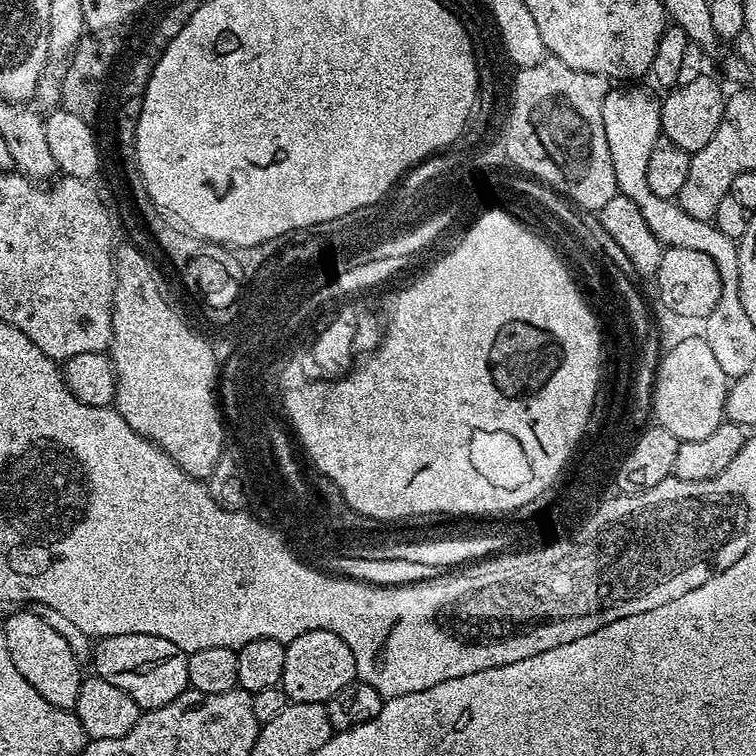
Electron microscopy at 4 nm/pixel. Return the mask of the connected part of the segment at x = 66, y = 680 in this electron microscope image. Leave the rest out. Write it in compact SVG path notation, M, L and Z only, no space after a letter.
M24 610L13 611L16 613L2 624L6 646L10 650L10 658L14 658L14 666L18 666L18 674L22 674L22 678L26 678L26 682L30 682L30 686L50 702L50 706L75 709L82 679L81 661L74 658L74 650L70 650L66 638L62 638L54 626L42 622L35 610L20 611Z

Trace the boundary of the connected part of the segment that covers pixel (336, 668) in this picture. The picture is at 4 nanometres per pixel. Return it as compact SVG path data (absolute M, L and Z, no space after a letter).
M310 630L291 640L286 645L284 653L286 654L286 663L282 666L282 678L279 687L283 688L289 701L293 704L327 705L328 700L334 698L334 694L338 694L338 690L342 690L342 686L346 686L357 679L356 663L354 662L354 654L350 654L350 646L346 646L346 642L342 642L342 638L338 638L338 634L333 632Z

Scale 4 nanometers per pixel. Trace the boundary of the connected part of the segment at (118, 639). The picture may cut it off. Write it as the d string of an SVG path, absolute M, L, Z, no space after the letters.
M118 634L103 637L95 645L94 672L106 678L106 682L118 686L118 690L126 690L141 710L161 708L174 702L174 698L189 687L188 658L189 653L178 650L178 646L166 642L166 638L150 634Z

